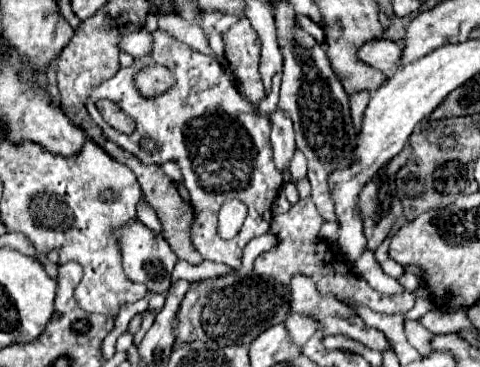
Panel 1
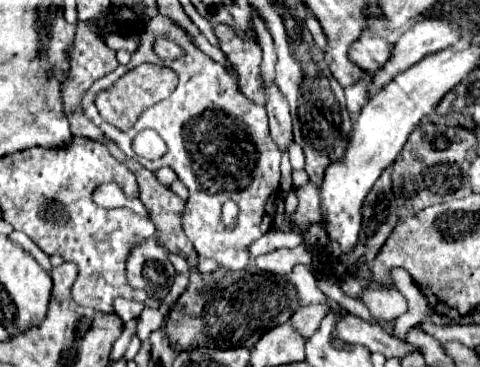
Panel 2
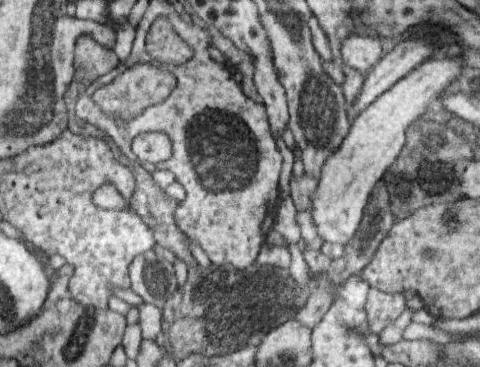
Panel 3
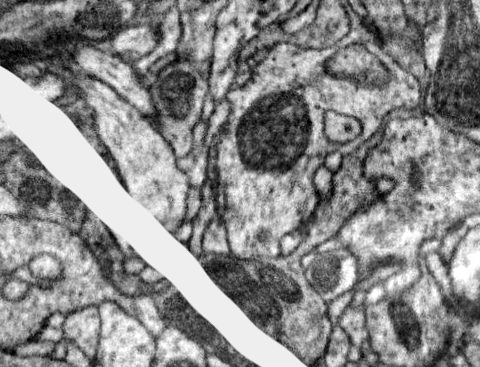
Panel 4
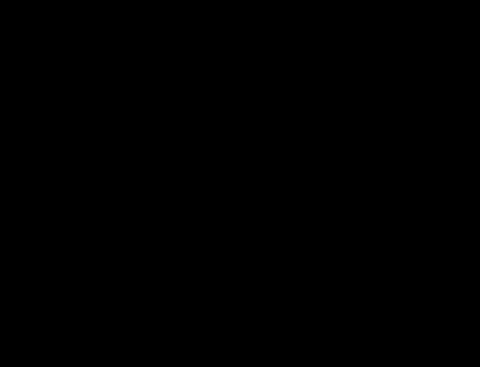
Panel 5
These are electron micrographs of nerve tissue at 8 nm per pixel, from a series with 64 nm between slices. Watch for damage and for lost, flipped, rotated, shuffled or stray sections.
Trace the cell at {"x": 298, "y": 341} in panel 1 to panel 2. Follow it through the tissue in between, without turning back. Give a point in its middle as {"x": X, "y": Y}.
{"x": 305, "y": 322}

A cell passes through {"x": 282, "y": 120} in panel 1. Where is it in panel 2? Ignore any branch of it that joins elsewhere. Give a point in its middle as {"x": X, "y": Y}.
{"x": 280, "y": 126}

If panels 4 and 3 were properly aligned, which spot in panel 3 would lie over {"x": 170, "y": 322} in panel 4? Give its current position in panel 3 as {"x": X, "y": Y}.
{"x": 298, "y": 309}

